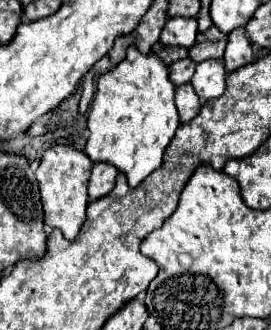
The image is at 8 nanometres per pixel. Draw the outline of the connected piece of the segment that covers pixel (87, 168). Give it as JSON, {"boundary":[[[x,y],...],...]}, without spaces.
{"boundary":[[[54,145],[44,151],[36,179],[40,183],[40,197],[44,203],[44,221],[64,233],[66,239],[76,239],[82,225],[86,223],[88,207],[88,175],[92,171],[92,159],[70,145]]]}

